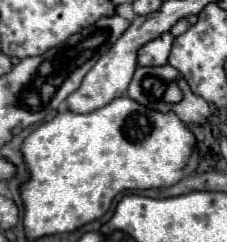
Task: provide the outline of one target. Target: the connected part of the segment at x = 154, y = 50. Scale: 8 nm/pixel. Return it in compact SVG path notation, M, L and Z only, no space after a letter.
M163 33L161 37L153 39L151 43L143 45L139 49L139 65L141 67L161 67L167 65L169 53L171 53L171 45L173 45L173 35L171 33Z

